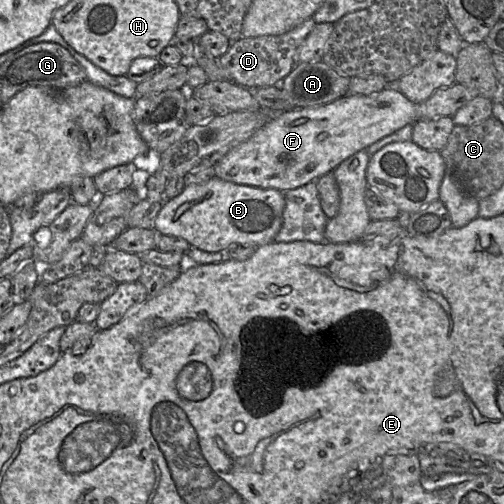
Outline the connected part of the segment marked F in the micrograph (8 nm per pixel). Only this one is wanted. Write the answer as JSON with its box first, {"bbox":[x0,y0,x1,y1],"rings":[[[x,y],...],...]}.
{"bbox":[215,84,418,192],"rings":[[[390,84],[370,95],[346,95],[325,105],[284,111],[269,120],[250,138],[232,148],[215,165],[215,176],[225,181],[286,192],[331,173],[344,160],[407,124],[418,120],[417,104]]]}

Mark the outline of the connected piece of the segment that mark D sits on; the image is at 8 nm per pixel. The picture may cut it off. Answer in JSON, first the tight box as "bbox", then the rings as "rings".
{"bbox":[219,17,315,90],"rings":[[[311,17],[281,35],[239,38],[231,43],[228,51],[219,58],[219,62],[229,73],[232,82],[250,90],[280,84],[296,66],[298,49],[315,24]]]}

